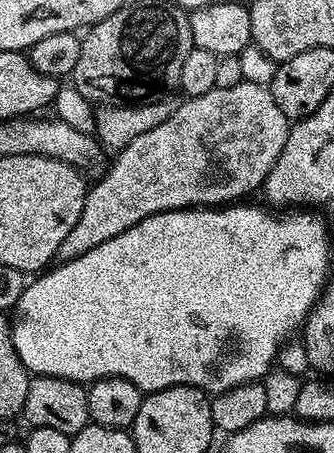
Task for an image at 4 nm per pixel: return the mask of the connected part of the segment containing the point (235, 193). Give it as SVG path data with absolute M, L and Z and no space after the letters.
M243 79L238 86L216 87L206 94L189 96L183 102L177 103L175 112L166 118L166 122L154 126L154 130L146 130L146 134L140 134L134 142L115 153L116 161L109 166L108 173L89 187L78 223L70 234L66 234L60 247L61 261L86 254L88 250L94 250L94 246L118 238L118 234L130 230L130 226L159 212L227 206L263 189L264 179L270 170L274 170L274 162L278 162L278 154L282 154L282 146L286 146L290 127L286 114L282 114L278 102L274 102L271 87Z

